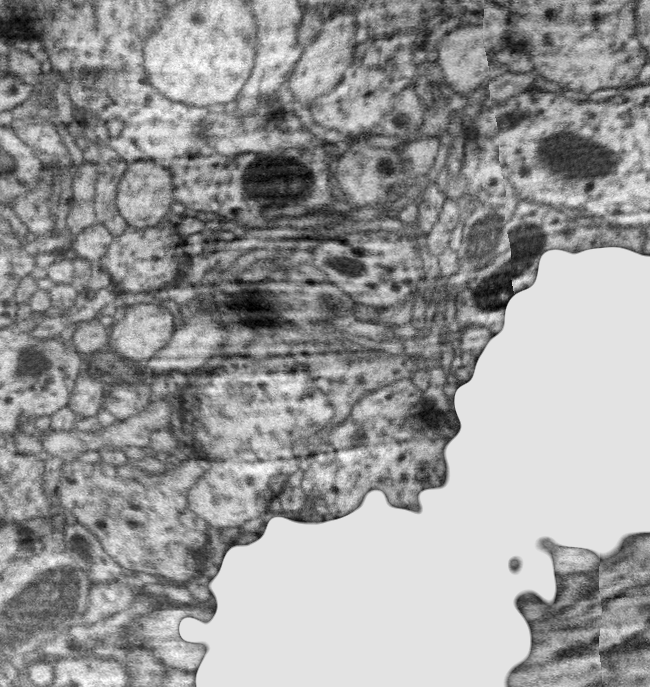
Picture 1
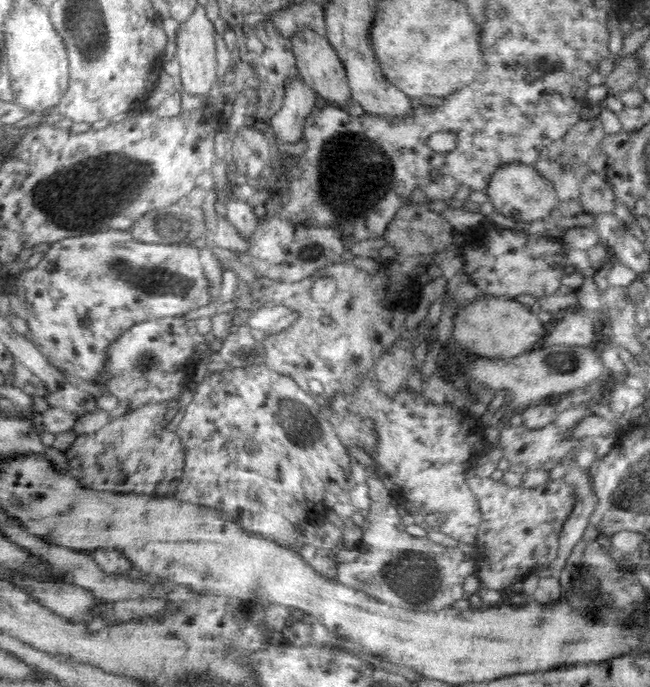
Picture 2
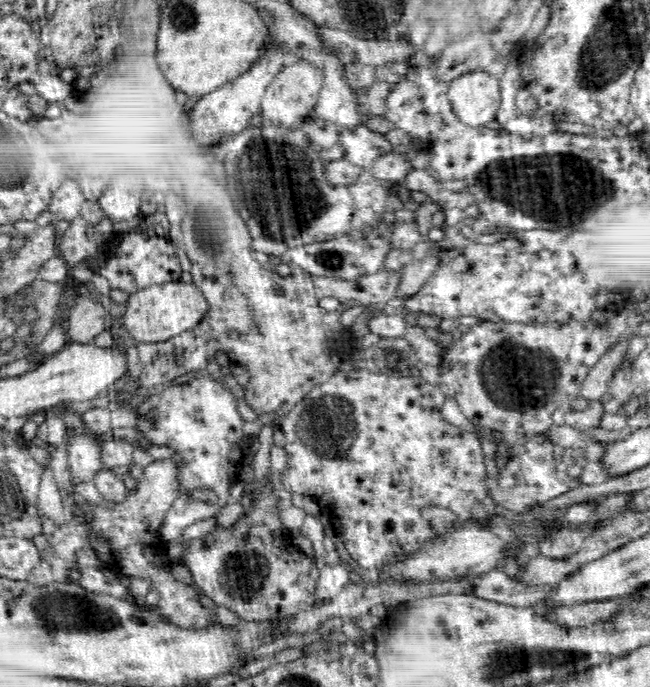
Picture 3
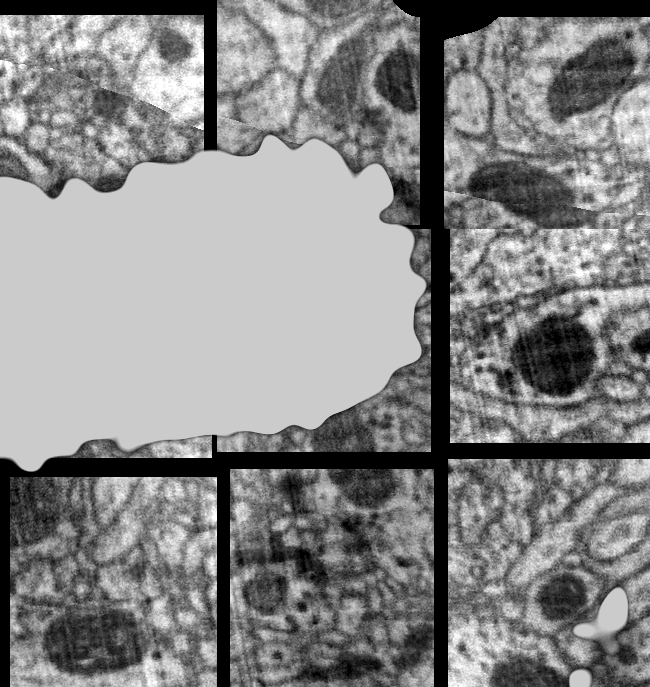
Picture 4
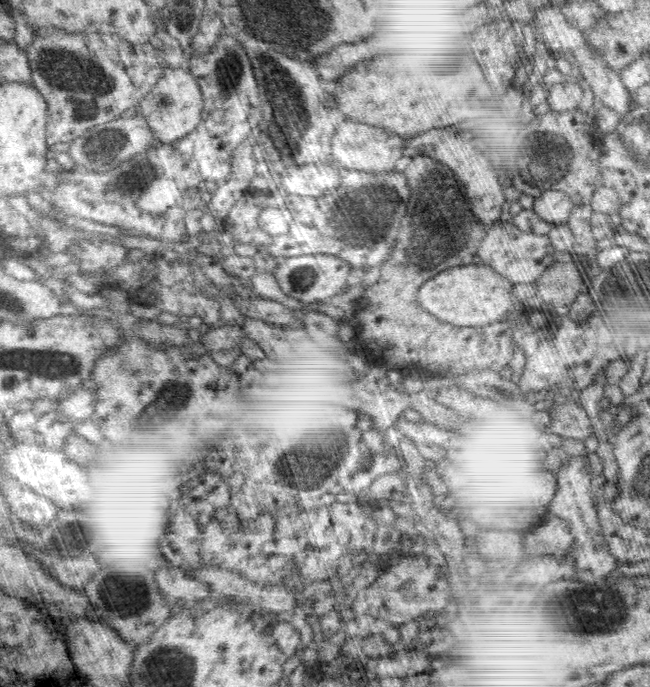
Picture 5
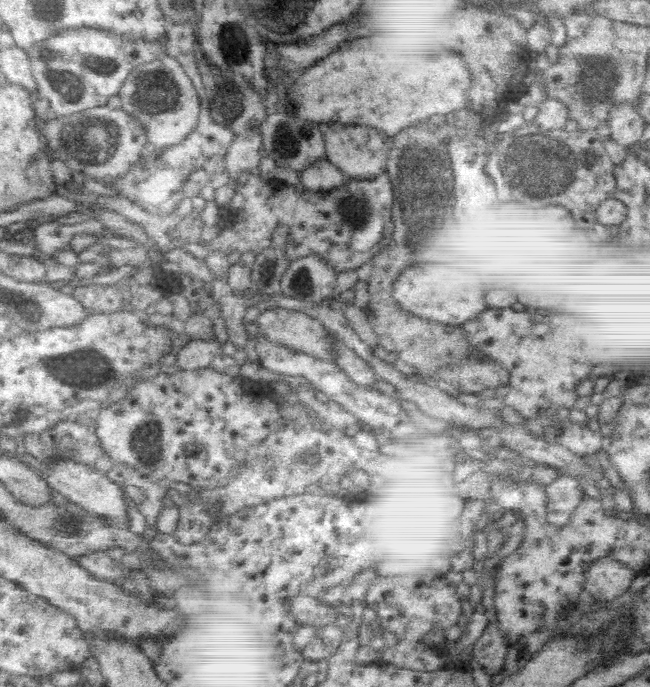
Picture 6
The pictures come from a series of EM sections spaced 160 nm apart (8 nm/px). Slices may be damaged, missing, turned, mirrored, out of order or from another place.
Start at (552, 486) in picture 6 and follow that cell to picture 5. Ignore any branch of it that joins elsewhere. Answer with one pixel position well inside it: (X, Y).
(549, 536)

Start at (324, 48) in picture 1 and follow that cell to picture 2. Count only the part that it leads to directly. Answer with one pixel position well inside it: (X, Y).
(319, 68)

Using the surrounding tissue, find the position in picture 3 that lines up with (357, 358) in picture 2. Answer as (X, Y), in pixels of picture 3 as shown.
(272, 341)

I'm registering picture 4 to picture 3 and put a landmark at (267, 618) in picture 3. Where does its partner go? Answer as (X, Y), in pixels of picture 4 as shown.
(291, 629)

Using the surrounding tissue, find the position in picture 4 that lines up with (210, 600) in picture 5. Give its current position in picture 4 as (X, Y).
(473, 606)

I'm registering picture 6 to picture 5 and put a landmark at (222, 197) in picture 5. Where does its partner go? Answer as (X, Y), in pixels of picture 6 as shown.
(228, 189)

